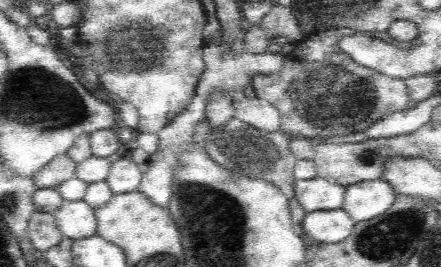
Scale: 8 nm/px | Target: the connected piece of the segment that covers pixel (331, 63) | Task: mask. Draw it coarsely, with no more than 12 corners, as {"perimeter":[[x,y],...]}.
{"perimeter":[[339,29],[252,75],[285,136],[367,131],[412,104],[403,79],[355,63]]}

